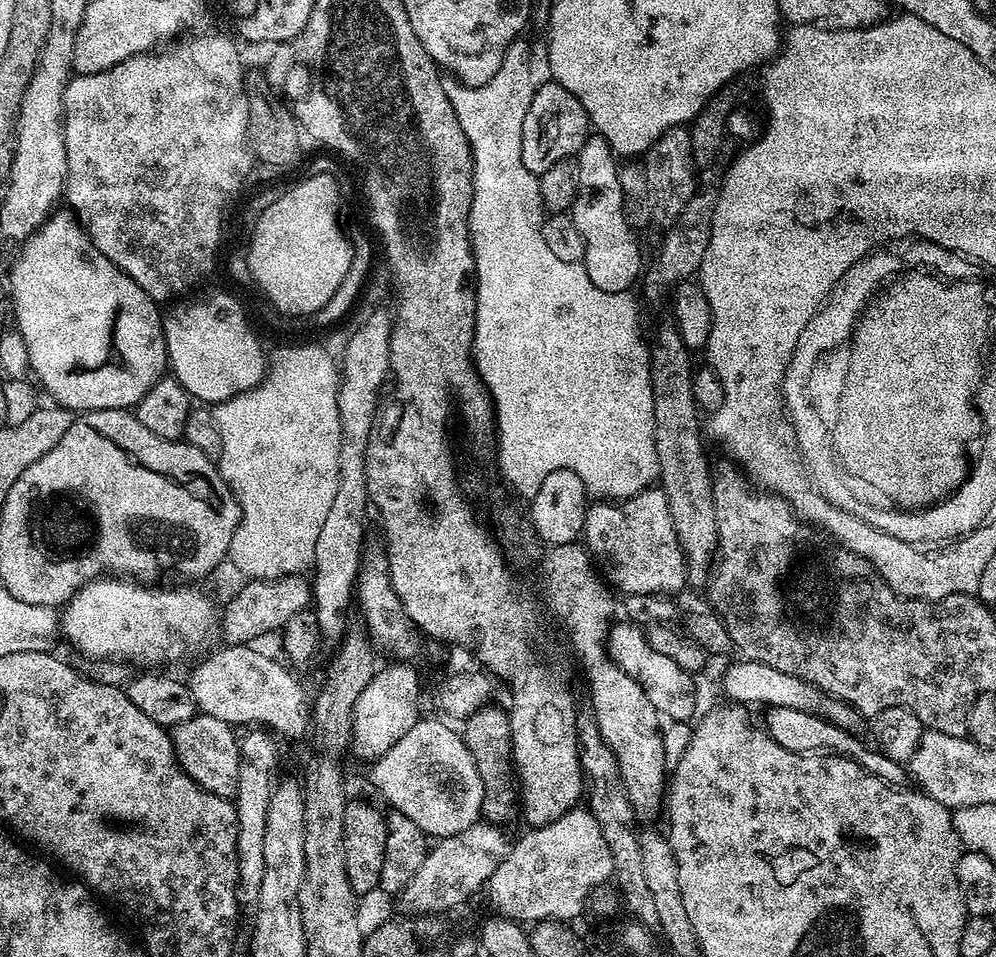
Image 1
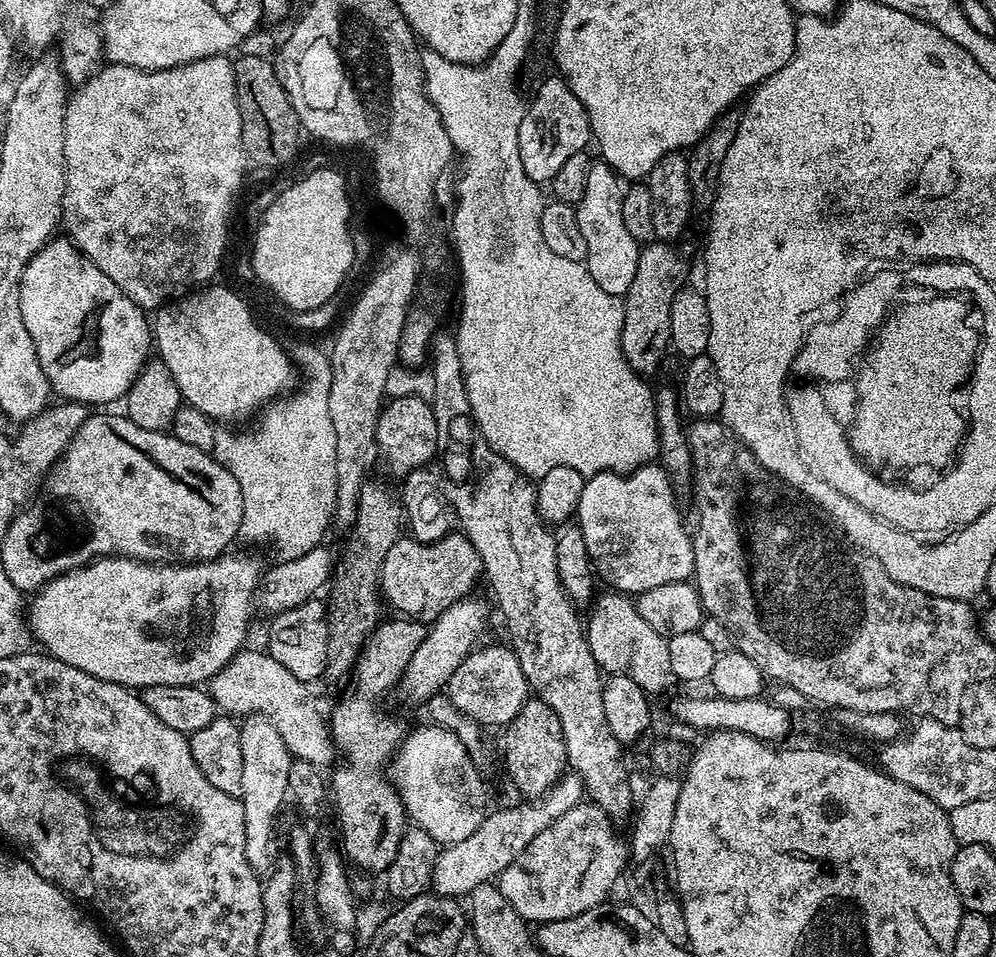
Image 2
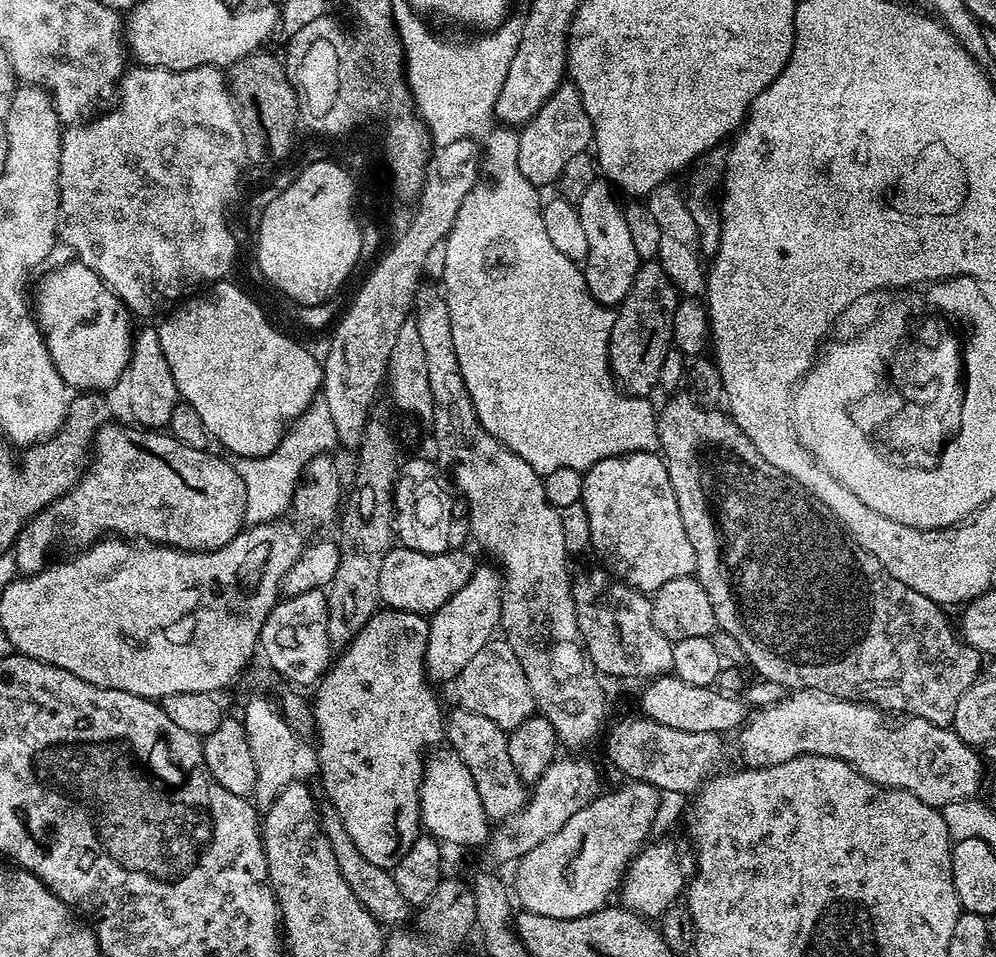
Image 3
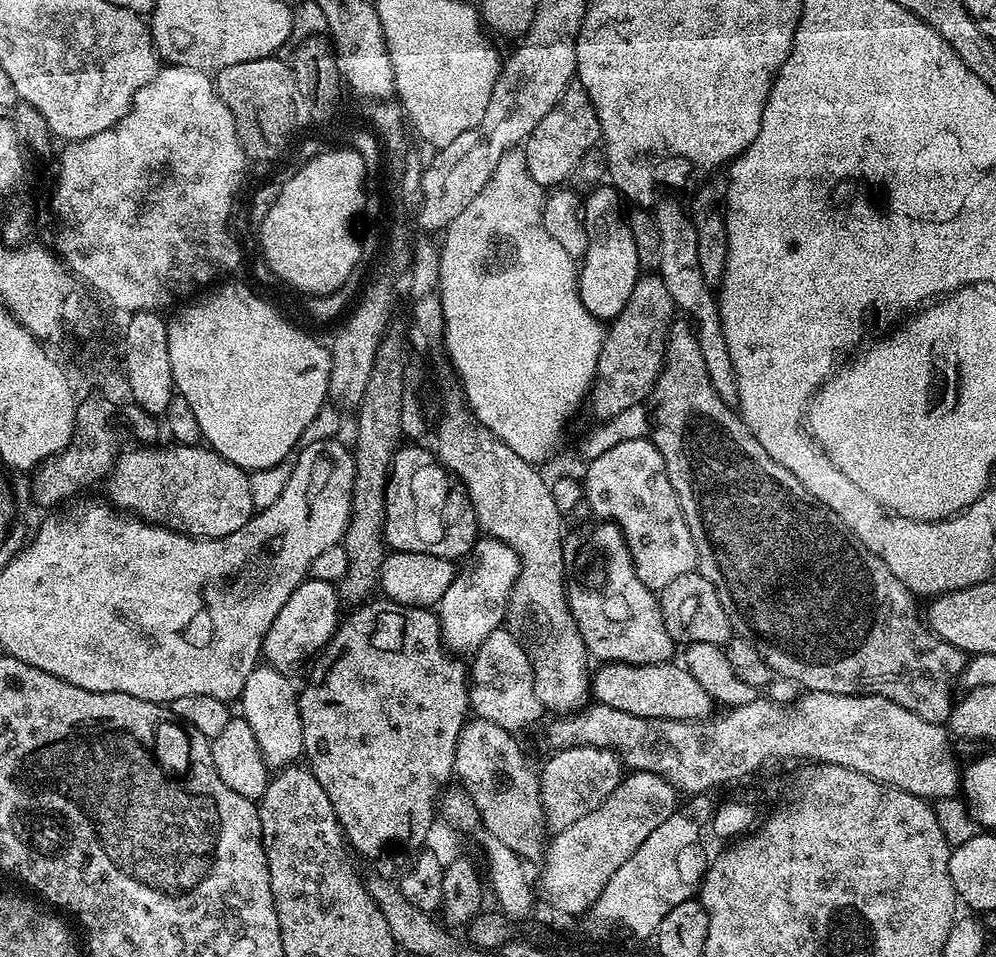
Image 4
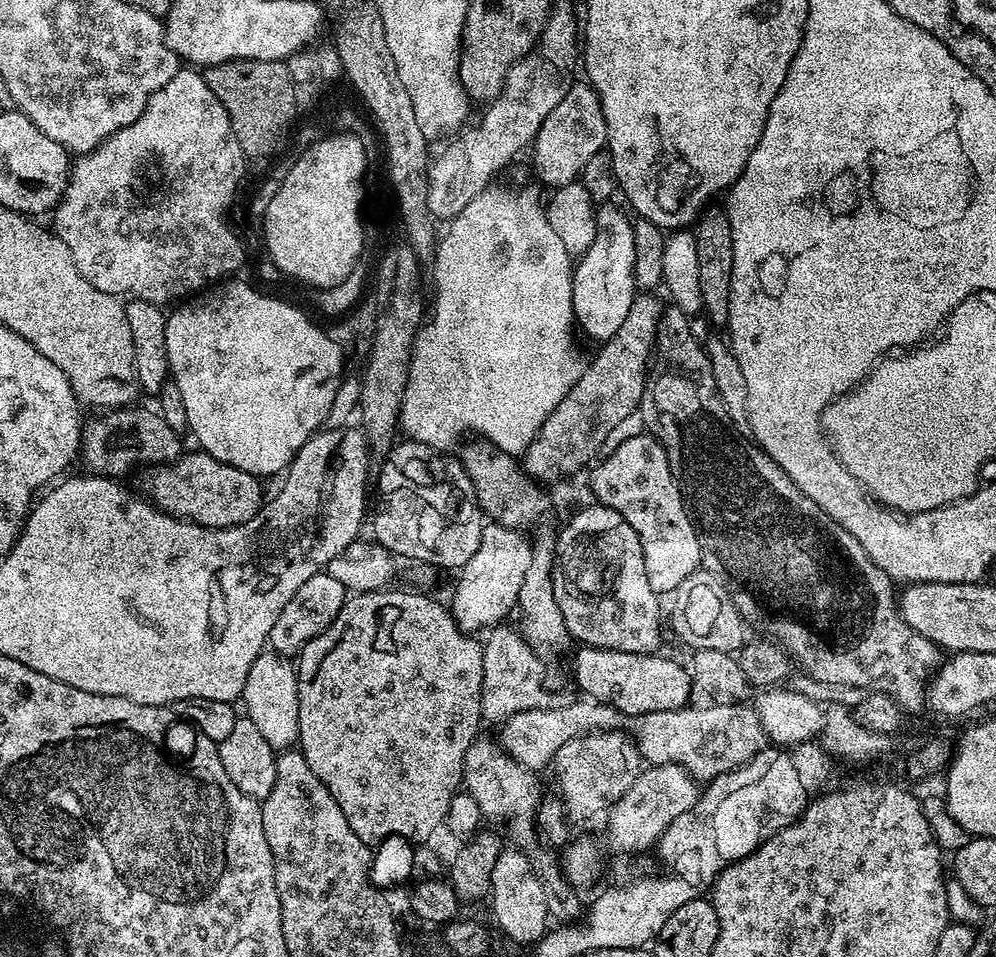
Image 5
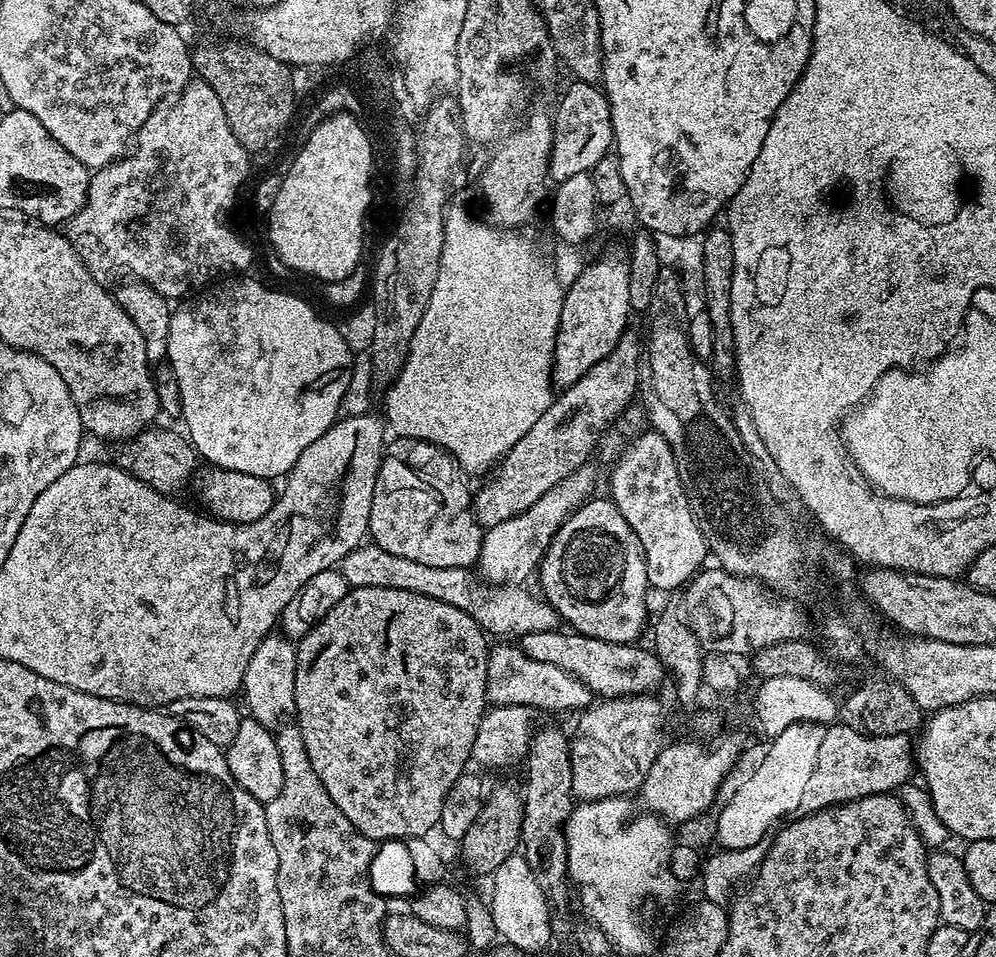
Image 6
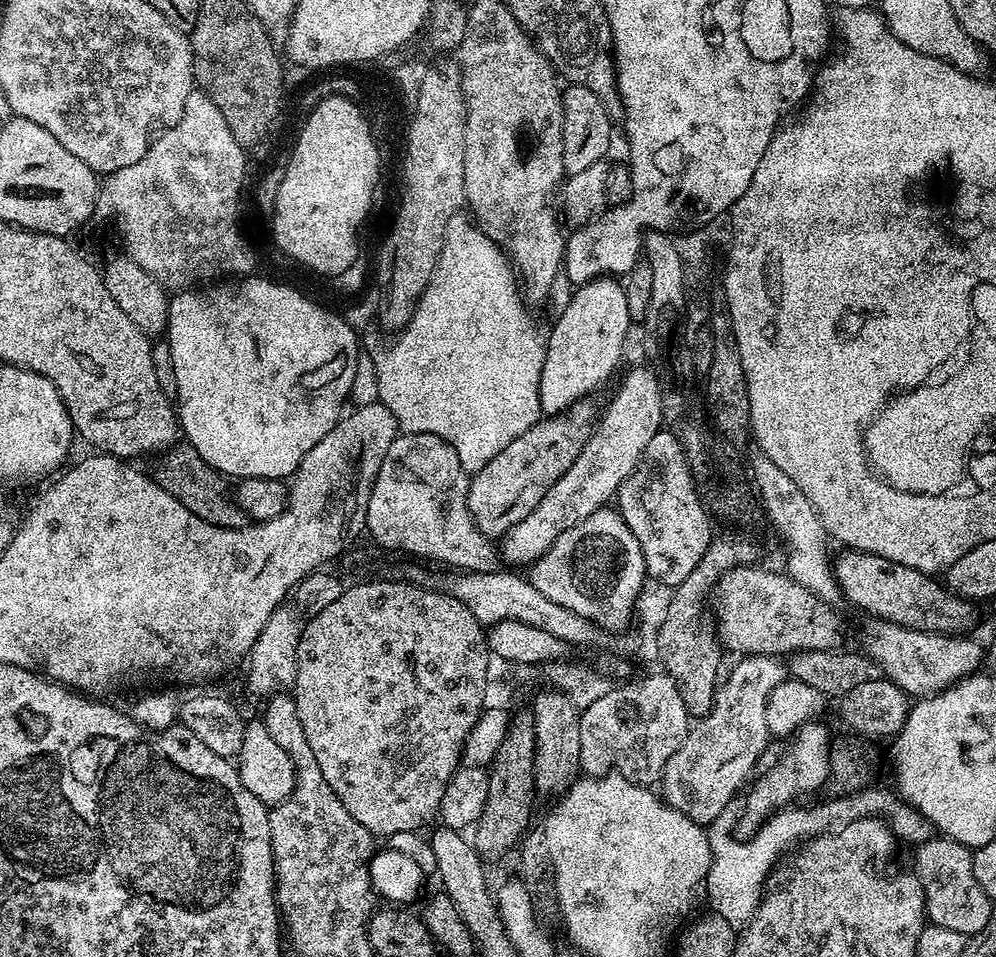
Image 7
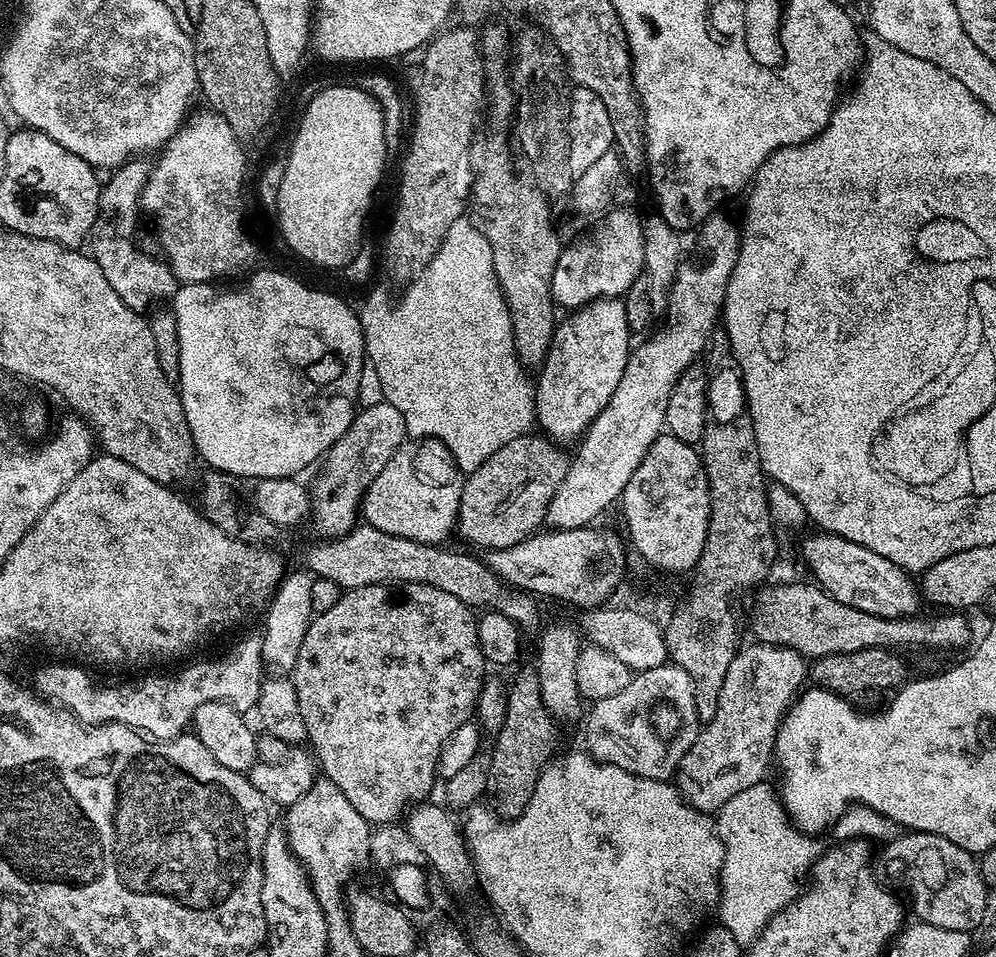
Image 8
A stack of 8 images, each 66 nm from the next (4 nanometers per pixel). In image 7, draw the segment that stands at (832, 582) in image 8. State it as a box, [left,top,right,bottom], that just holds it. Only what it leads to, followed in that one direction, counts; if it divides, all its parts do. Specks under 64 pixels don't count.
[834,550,976,636]

